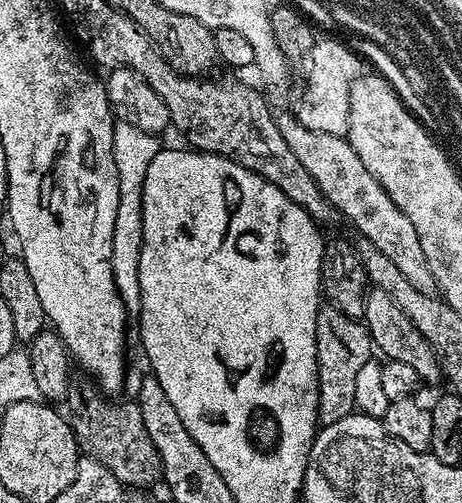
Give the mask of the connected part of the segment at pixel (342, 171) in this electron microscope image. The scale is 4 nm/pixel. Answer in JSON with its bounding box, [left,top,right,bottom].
[274,110,436,294]

